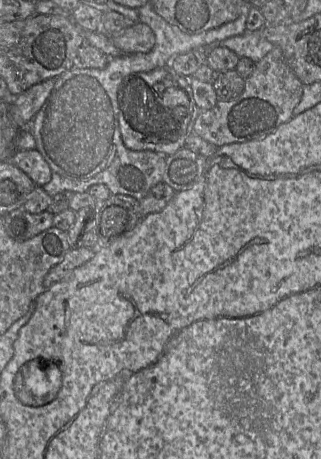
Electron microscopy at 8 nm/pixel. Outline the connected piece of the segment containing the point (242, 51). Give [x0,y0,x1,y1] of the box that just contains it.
[208,31,275,63]

